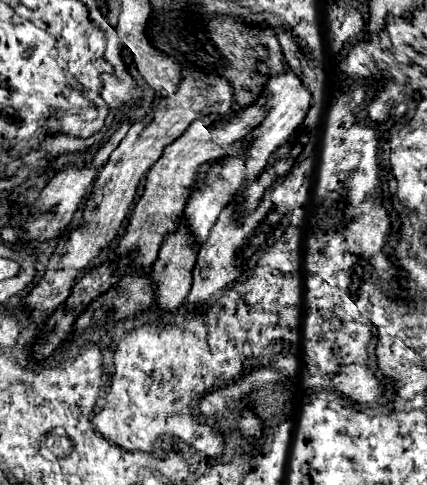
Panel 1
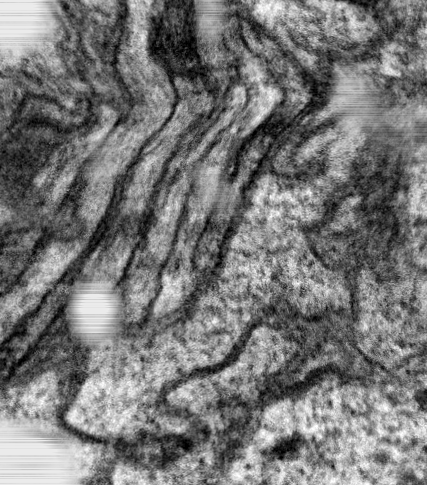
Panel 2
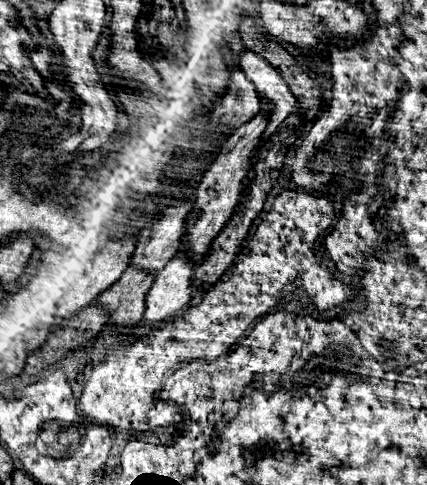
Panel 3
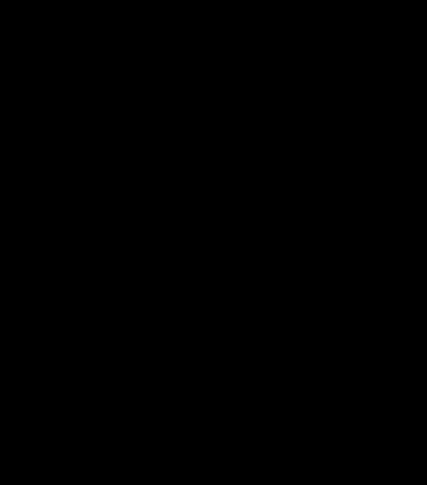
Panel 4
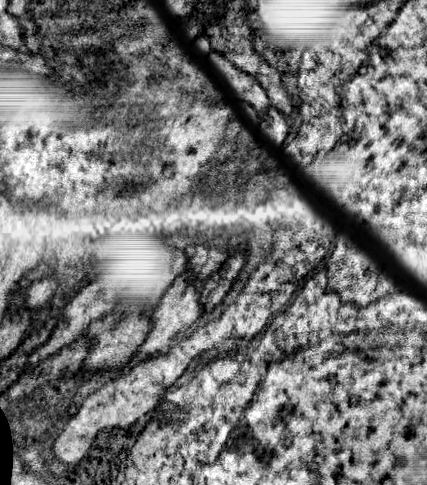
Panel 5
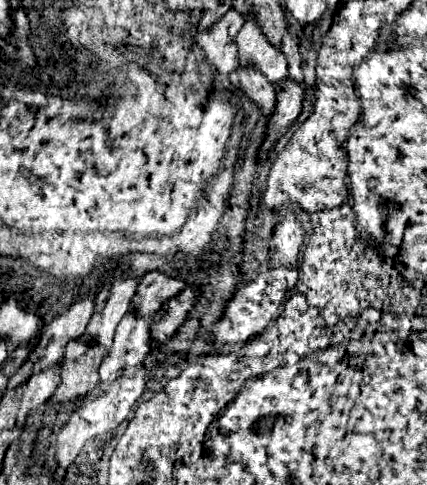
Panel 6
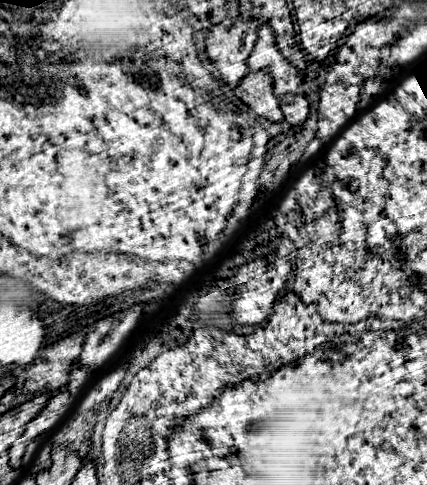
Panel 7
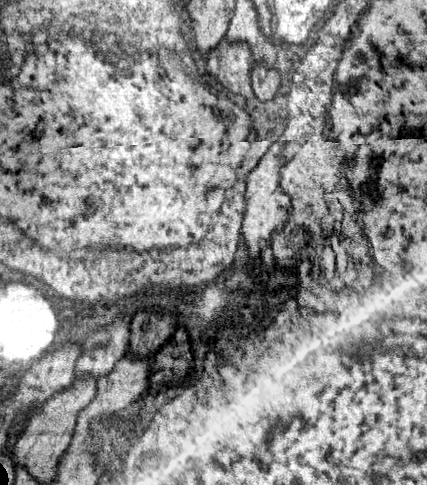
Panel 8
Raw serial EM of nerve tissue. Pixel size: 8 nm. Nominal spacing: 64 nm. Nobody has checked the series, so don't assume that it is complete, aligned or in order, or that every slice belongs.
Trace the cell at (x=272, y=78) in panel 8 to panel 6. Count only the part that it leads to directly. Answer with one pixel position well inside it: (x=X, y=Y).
(x=290, y=97)

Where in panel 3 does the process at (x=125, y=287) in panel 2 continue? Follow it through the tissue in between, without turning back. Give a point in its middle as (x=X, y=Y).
(x=126, y=301)

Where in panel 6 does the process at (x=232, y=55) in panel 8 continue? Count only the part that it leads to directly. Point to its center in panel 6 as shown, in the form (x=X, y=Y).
(x=250, y=81)

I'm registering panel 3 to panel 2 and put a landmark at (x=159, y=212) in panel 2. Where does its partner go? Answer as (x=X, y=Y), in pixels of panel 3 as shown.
(x=169, y=211)

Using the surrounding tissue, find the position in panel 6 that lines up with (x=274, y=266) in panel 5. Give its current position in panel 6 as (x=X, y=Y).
(x=251, y=290)

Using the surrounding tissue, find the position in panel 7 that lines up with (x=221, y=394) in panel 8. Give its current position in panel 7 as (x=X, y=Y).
(x=206, y=366)

